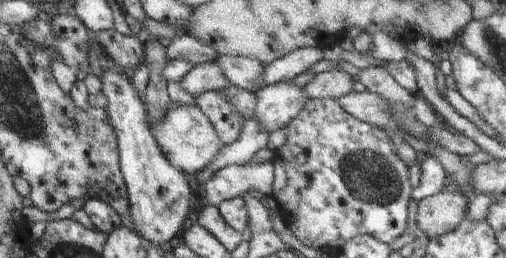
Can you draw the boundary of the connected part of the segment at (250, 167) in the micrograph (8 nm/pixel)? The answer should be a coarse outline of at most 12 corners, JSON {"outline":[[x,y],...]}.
{"outline":[[272,161],[219,169],[203,183],[209,205],[272,196]]}

